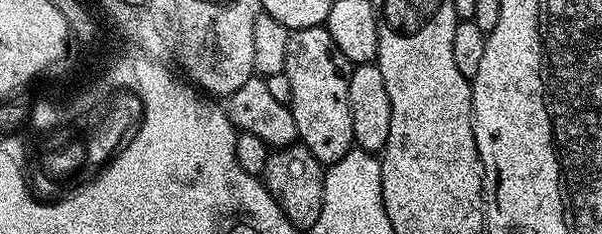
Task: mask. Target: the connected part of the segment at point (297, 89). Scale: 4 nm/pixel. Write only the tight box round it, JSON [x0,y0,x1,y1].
[286,25,355,166]

